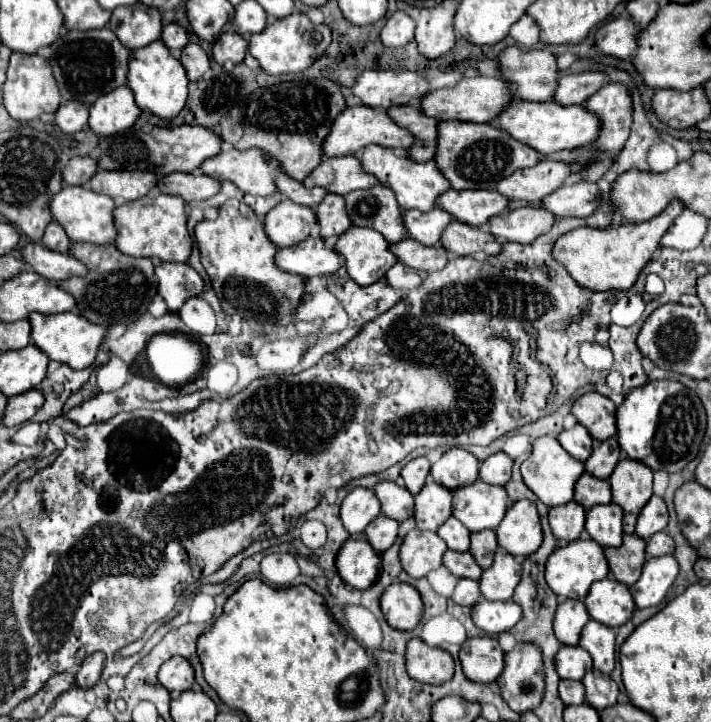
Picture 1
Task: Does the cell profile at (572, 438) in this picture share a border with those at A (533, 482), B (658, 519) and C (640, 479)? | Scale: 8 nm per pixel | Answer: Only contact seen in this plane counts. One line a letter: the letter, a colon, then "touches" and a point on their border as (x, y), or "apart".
A: touches (567, 451)
B: apart
C: apart

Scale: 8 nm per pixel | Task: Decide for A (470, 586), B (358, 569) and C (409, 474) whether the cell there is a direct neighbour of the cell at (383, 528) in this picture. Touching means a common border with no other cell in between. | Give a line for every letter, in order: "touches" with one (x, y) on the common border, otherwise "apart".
A: apart
B: touches (370, 544)
C: apart

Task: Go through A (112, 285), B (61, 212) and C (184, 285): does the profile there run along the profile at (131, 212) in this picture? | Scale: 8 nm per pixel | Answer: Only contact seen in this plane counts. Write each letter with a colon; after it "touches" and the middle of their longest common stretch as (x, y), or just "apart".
A: touches (129, 254)
B: touches (114, 223)
C: touches (175, 262)

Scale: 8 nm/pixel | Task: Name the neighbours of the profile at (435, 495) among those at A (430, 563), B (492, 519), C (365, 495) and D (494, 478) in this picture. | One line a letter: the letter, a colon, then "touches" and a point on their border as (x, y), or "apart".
A: touches (425, 530)
B: touches (451, 503)
C: apart
D: apart

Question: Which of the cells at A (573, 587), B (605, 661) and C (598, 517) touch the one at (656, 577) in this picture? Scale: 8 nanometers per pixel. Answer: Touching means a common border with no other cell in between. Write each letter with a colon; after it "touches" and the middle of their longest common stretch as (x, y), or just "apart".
A: apart
B: apart
C: apart

